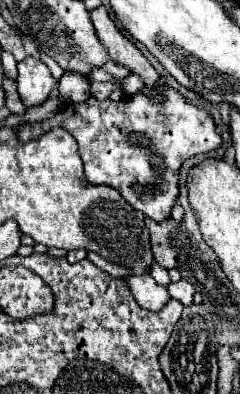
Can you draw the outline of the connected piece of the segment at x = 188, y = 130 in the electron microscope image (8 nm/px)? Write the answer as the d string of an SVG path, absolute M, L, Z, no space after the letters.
M161 88L161 92L167 96L165 106L151 102L143 94L133 94L119 102L99 102L91 96L83 104L65 104L49 120L17 126L17 136L21 142L31 142L55 124L65 128L79 144L85 178L91 184L107 184L119 190L135 210L161 222L171 216L169 212L177 200L177 180L183 160L199 152L211 152L221 144L209 112L187 104L173 88Z

